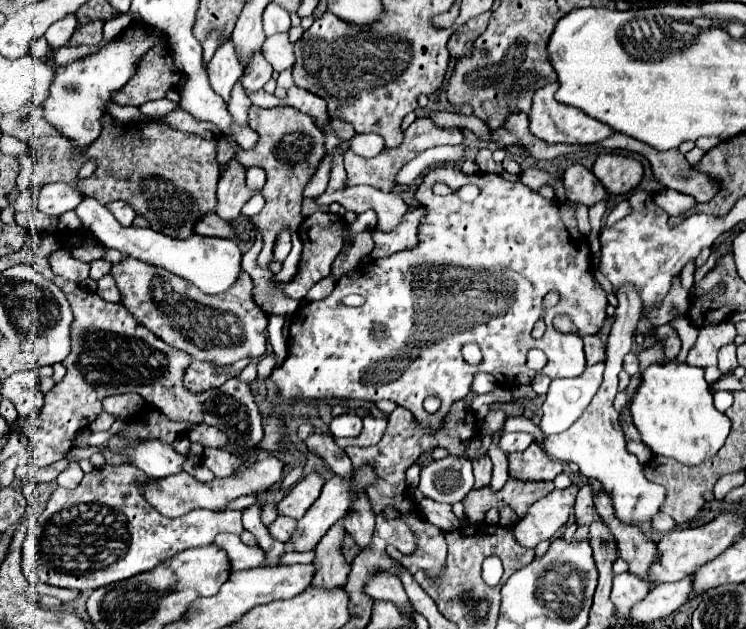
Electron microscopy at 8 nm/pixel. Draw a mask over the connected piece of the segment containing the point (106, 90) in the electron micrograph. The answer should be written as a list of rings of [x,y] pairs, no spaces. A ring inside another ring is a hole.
[[[150,28],[146,40],[126,44],[122,40],[116,40],[108,46],[102,46],[96,54],[68,64],[66,68],[54,66],[56,78],[50,86],[50,98],[44,102],[46,120],[84,150],[100,134],[100,118],[106,114],[106,104],[112,98],[110,94],[114,90],[120,90],[132,78],[142,54],[154,44],[160,44],[160,30]]]

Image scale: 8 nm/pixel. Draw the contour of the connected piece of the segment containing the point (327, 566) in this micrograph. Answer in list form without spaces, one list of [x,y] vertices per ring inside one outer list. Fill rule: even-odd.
[[[342,518],[326,532],[326,536],[314,548],[316,552],[314,562],[312,562],[312,566],[316,568],[314,578],[312,578],[314,586],[334,588],[334,586],[346,584],[348,572],[350,572],[350,564],[342,556],[342,542],[346,534],[348,532],[344,528],[344,518]]]

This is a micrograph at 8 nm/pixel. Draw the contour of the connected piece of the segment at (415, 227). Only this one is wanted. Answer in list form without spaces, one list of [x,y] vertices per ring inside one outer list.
[[[416,206],[412,208],[402,224],[398,228],[394,228],[392,232],[378,232],[376,228],[372,230],[372,236],[376,240],[376,246],[374,250],[370,252],[372,258],[384,258],[384,256],[390,256],[394,252],[400,252],[400,250],[408,250],[408,248],[414,248],[414,244],[418,244],[418,230],[420,230],[420,220],[424,218],[428,210],[424,206]]]

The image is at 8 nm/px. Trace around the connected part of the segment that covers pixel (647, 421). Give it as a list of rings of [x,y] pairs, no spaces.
[[[668,360],[664,364],[652,364],[642,374],[642,384],[630,408],[644,444],[648,444],[656,456],[666,456],[688,466],[710,460],[730,432],[730,420],[712,404],[704,368],[688,366],[686,362],[678,364],[676,360]]]

